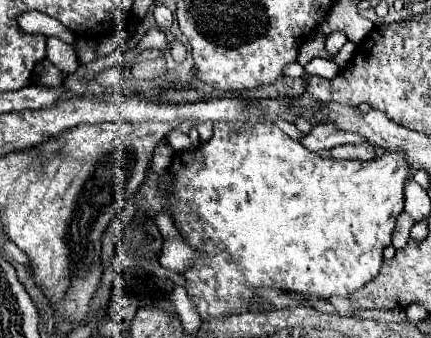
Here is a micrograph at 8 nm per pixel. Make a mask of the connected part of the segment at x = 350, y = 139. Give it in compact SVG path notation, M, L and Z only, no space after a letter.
M319 123L313 127L311 133L307 133L301 143L309 149L309 151L321 151L321 149L333 149L339 145L357 145L357 143L365 143L367 139L359 133L351 133L351 131L341 131L335 125L329 123Z

